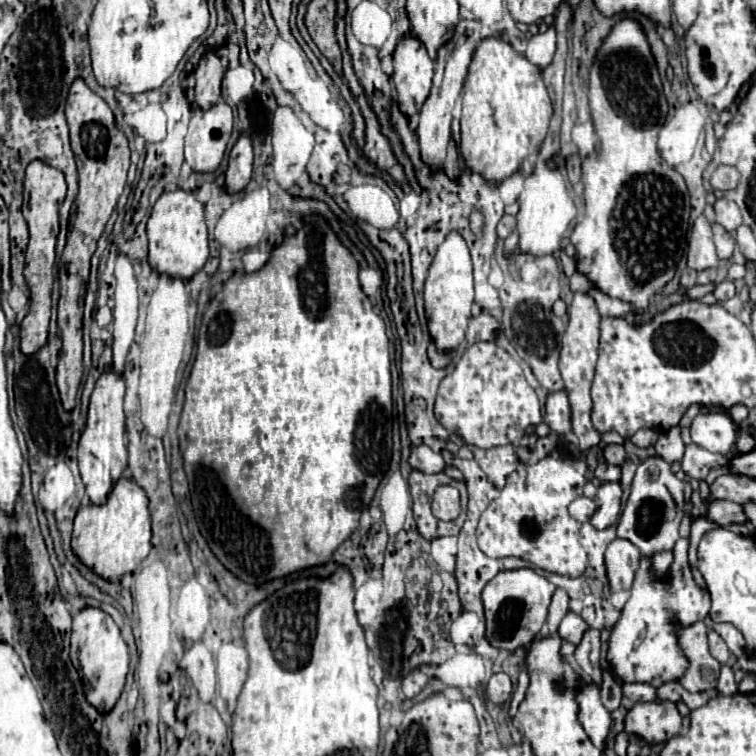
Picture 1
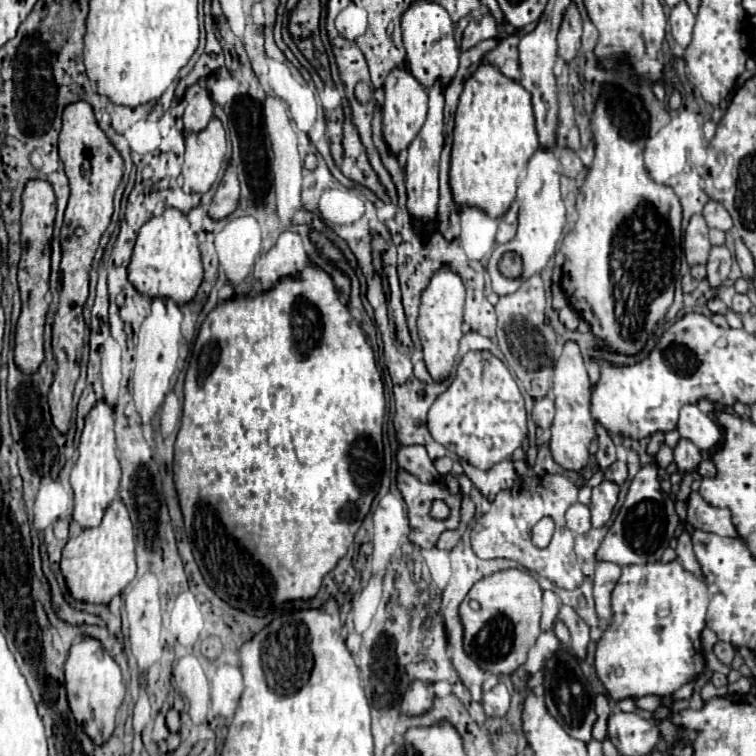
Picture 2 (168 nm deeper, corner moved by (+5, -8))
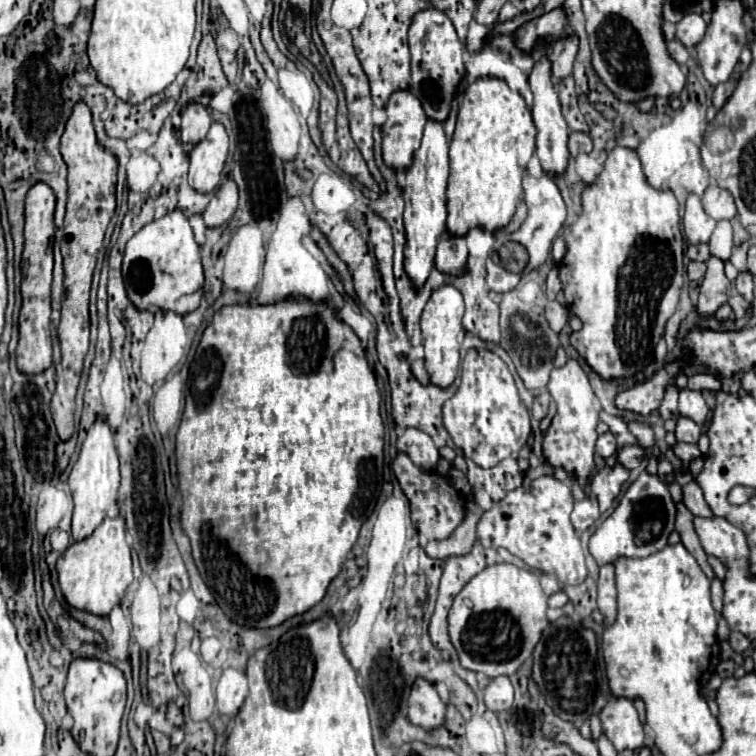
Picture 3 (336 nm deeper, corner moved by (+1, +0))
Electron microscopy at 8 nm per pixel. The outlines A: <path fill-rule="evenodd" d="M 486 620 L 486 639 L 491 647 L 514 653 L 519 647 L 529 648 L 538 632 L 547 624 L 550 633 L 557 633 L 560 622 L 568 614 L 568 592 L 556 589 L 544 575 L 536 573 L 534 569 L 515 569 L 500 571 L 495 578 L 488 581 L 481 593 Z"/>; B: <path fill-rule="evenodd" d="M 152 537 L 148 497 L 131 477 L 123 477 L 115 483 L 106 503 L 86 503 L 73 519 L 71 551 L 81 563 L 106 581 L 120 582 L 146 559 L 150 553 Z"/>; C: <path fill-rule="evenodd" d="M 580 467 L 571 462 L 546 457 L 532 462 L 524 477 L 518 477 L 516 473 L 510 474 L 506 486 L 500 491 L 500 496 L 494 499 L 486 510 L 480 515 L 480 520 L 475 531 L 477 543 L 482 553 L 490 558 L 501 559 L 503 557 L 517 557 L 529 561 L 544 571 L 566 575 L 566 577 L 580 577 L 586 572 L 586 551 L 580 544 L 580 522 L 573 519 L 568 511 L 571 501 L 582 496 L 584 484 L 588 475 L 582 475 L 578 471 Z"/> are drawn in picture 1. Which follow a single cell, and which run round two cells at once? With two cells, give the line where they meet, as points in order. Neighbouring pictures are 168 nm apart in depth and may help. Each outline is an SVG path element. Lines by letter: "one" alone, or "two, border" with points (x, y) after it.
A: two, border (556, 589), (551, 595), (548, 605), (546, 623)
B: one
C: one

